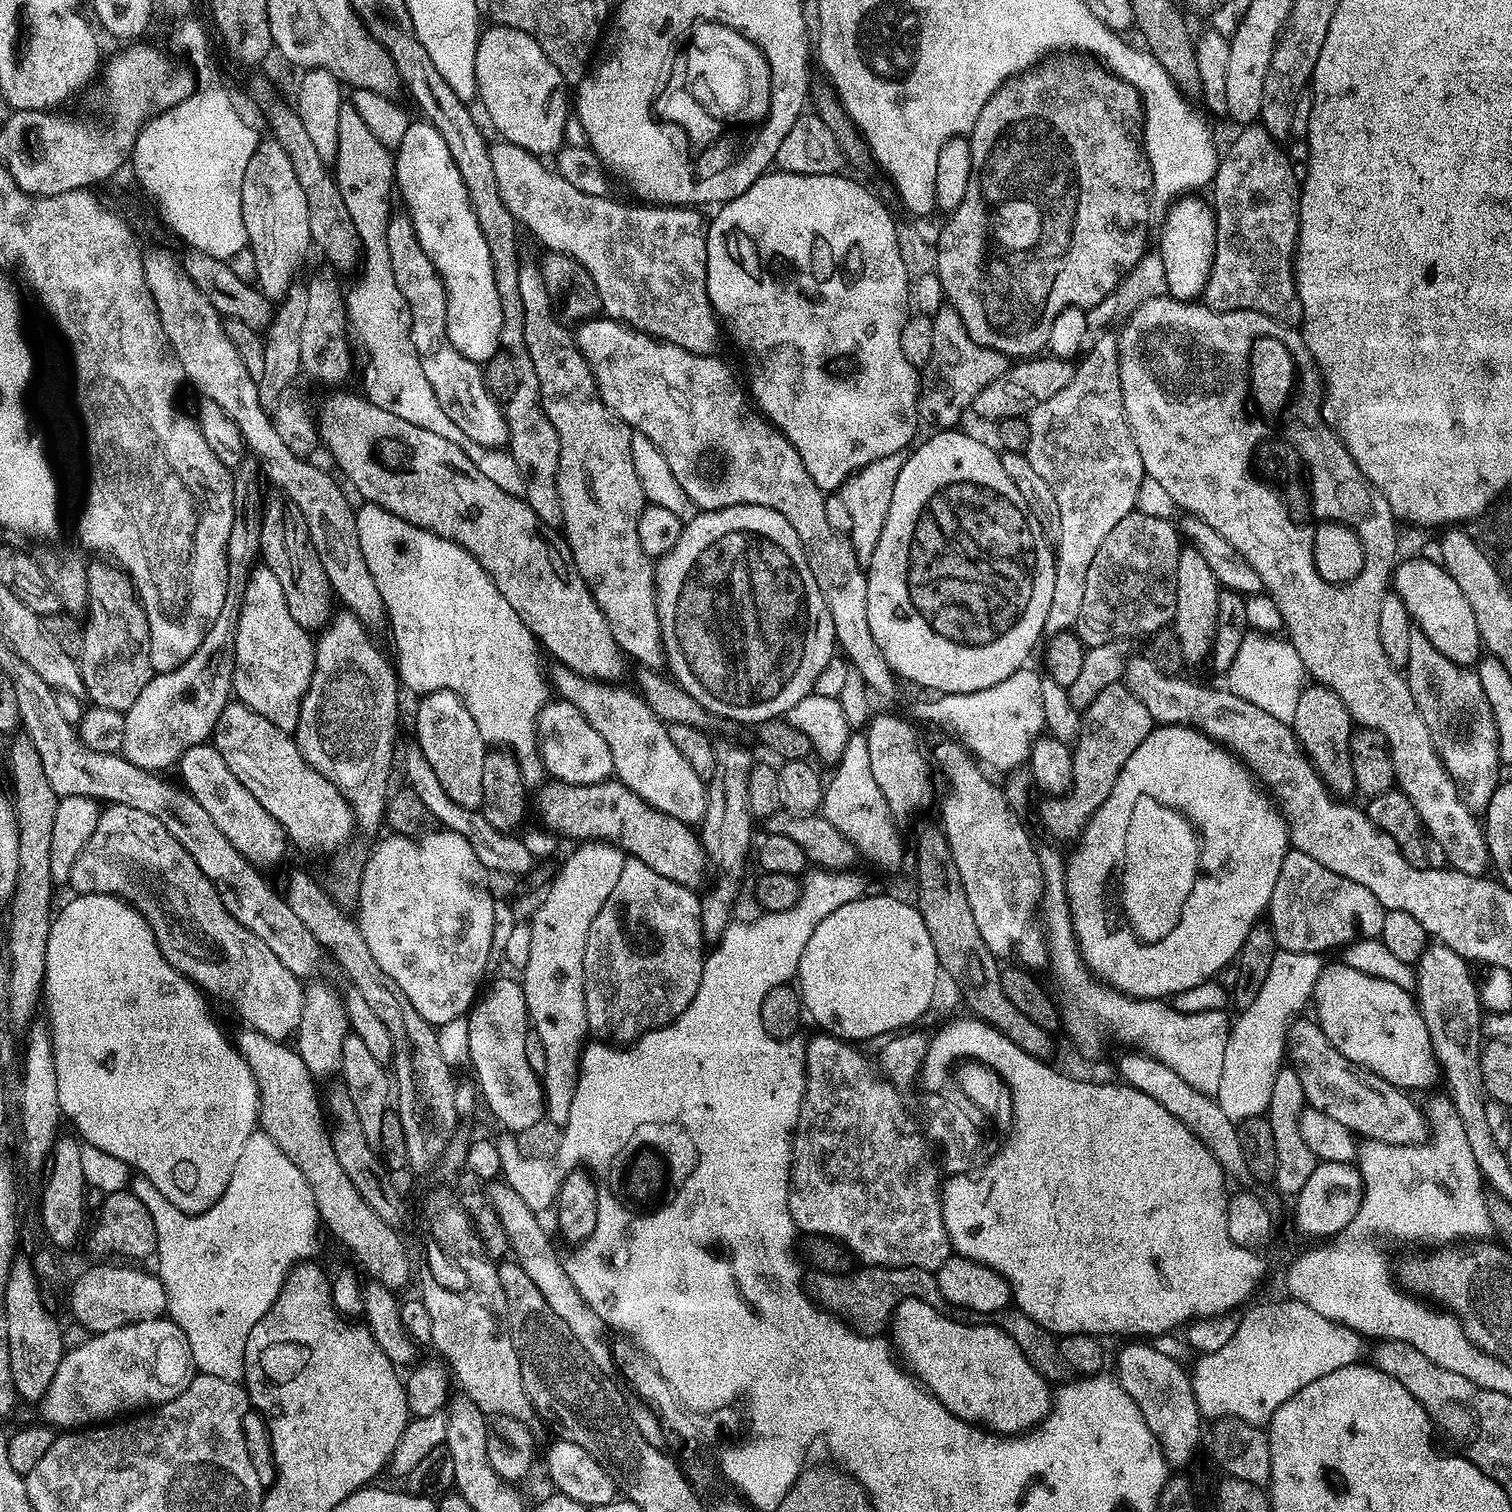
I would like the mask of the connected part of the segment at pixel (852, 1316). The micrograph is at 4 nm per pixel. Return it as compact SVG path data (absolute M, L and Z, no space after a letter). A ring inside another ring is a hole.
M860 1266L844 1274L826 1274L813 1271L812 1277L807 1277L806 1288L809 1293L829 1312L842 1317L851 1324L857 1332L863 1332L865 1336L879 1336L891 1325L892 1316L896 1308L906 1298L918 1298L936 1302L941 1299L940 1291L936 1288L935 1275L926 1268L877 1268L875 1266Z

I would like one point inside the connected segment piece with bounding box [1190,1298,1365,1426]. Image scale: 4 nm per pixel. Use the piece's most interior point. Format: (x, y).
(1275, 1349)

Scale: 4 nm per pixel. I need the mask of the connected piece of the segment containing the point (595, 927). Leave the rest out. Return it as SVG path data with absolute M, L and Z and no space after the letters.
M625 859L618 883L610 890L610 898L602 902L602 910L598 910L594 922L590 922L586 938L584 1001L588 1031L593 1037L620 1044L635 1042L650 1030L671 1024L694 999L698 982L702 982L706 955L700 901L693 889L662 878L646 862Z

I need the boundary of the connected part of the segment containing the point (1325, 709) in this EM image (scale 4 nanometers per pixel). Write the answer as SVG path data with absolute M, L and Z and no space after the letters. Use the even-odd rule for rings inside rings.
M1309 683L1302 694L1298 694L1298 707L1290 727L1323 777L1329 791L1338 798L1351 797L1348 795L1356 792L1354 762L1350 758L1350 738L1354 731L1354 721L1342 698L1338 698L1338 694L1334 694L1334 690L1330 690L1325 684Z

